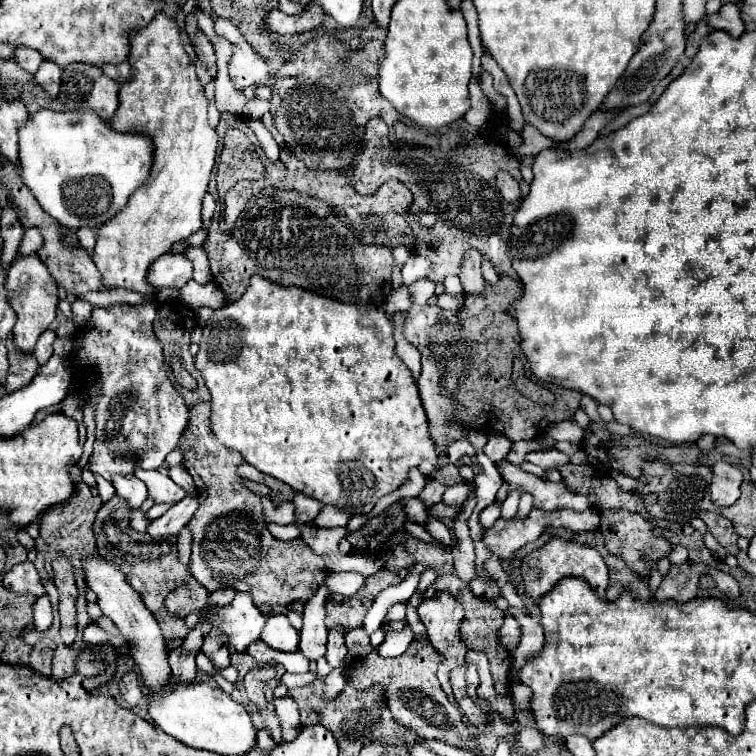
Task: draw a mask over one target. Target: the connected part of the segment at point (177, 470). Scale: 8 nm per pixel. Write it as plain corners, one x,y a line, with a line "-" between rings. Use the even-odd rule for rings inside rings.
173,466
173,468
169,468
169,478
177,484
177,486
181,486
187,494
195,494
195,484
193,484
193,478
191,478
191,474
187,472
187,468
185,466

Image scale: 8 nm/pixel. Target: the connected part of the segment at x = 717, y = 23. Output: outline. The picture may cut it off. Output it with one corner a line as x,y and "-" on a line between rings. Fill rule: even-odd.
733,2
723,4
717,14
707,16
707,24
709,24
713,30
725,30
725,32
729,32
729,34
735,36
735,38
739,38
739,36
745,32
745,22
741,20
739,8
737,8
737,4
733,4

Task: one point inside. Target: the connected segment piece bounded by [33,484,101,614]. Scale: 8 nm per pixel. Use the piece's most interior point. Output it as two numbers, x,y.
67,527

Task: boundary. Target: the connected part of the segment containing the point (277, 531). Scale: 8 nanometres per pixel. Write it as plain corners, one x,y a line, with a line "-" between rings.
267,524
269,526
269,532
279,538
279,540
293,540
293,538
299,538
301,536
301,530
297,524
287,524
287,526
281,526
281,524

